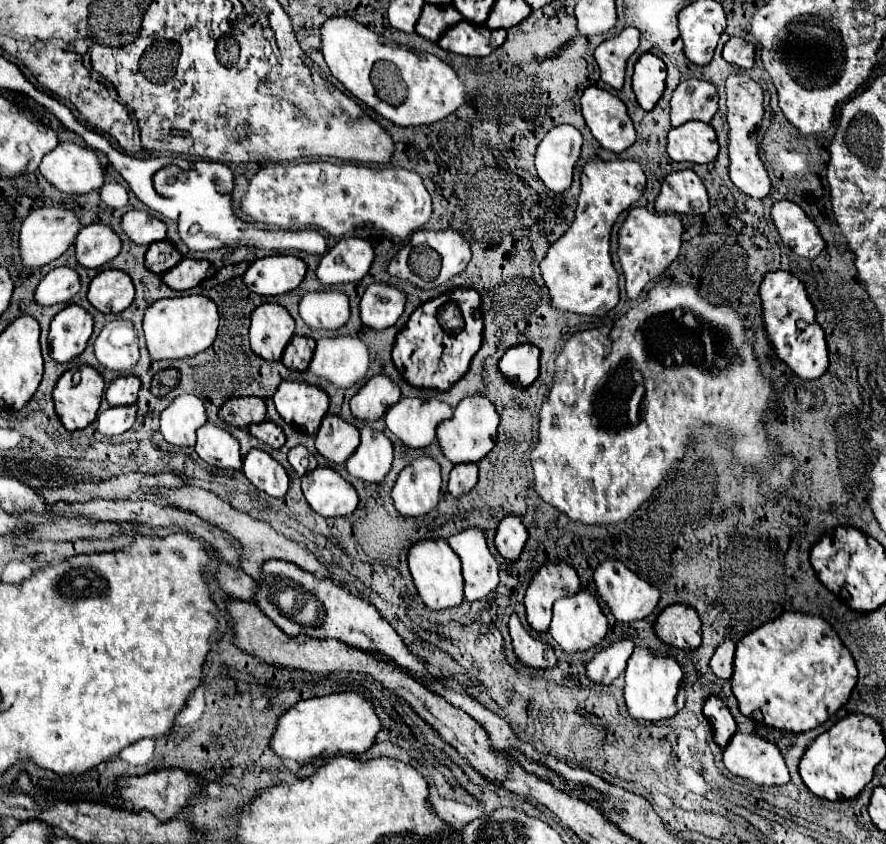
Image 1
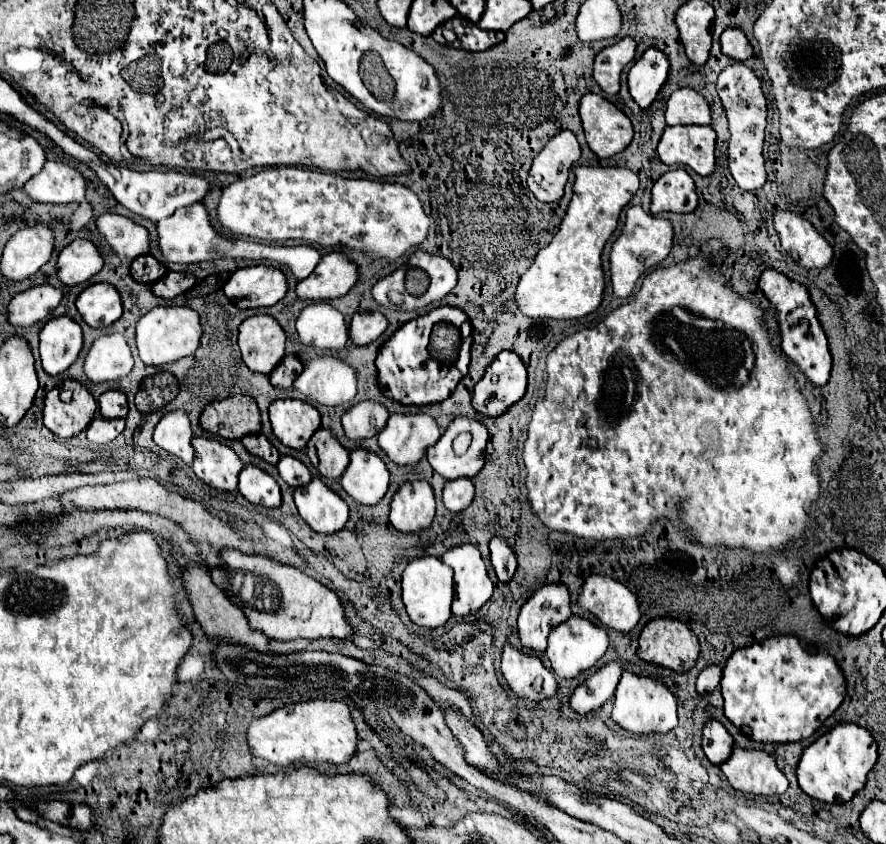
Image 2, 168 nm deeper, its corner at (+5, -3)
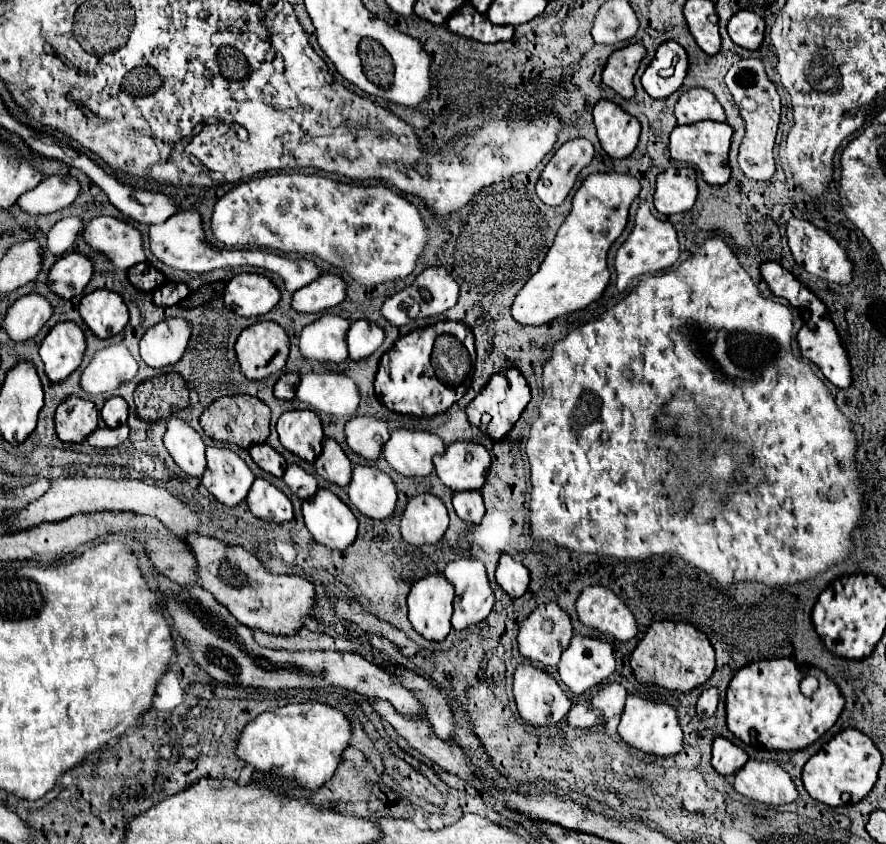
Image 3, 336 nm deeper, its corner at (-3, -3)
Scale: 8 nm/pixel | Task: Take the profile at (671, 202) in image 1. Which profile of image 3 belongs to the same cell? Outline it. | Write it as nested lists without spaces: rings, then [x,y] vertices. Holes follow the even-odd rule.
[[[689,166],[669,168],[657,176],[655,208],[669,216],[675,212],[687,212],[697,200],[695,170]]]

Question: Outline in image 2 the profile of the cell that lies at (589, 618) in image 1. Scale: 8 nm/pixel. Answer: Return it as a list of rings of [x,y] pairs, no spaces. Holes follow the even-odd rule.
[[[571,616],[567,622],[557,626],[557,630],[553,630],[545,654],[551,660],[551,668],[555,674],[559,674],[565,680],[573,680],[583,670],[595,666],[603,658],[607,646],[609,646],[609,638],[603,628],[597,628],[589,620],[583,620],[579,616]]]

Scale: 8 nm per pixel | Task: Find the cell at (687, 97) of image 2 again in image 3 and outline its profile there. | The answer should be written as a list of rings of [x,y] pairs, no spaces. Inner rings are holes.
[[[691,88],[683,92],[679,102],[675,104],[675,118],[677,124],[693,124],[701,120],[725,122],[725,112],[709,90]]]

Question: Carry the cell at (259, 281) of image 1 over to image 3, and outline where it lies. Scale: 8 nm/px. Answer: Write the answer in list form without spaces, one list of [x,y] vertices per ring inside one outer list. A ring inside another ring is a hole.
[[[237,274],[225,290],[225,304],[241,316],[259,316],[279,302],[279,288],[263,274]]]

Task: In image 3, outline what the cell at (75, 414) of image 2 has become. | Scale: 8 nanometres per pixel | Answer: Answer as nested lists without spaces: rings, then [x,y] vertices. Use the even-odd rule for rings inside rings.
[[[65,398],[55,412],[55,430],[63,442],[83,442],[97,428],[99,412],[91,400]]]

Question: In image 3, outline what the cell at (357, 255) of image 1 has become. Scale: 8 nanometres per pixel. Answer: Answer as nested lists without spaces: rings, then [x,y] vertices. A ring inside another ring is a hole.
[[[321,274],[313,284],[303,286],[293,294],[297,312],[321,312],[337,306],[347,296],[347,284],[337,274]]]

